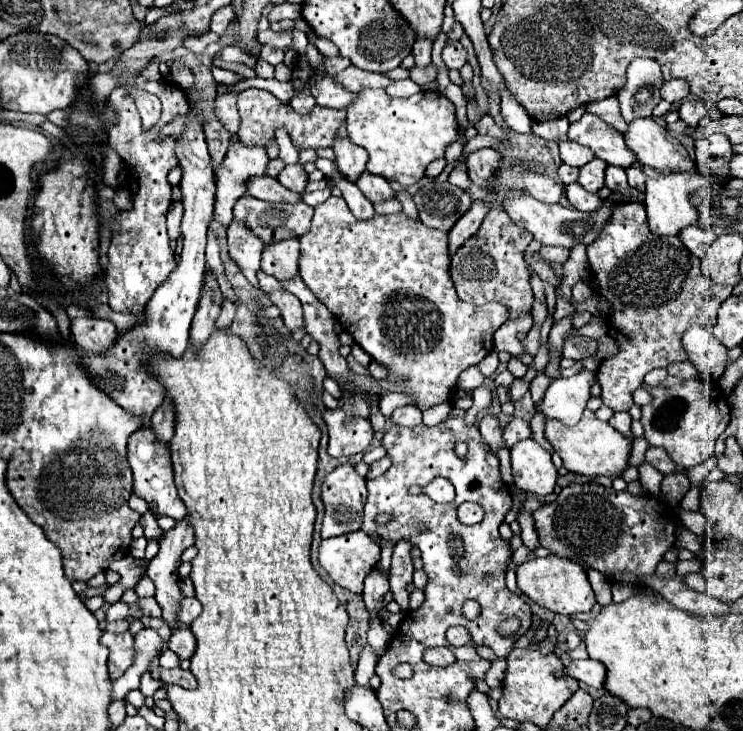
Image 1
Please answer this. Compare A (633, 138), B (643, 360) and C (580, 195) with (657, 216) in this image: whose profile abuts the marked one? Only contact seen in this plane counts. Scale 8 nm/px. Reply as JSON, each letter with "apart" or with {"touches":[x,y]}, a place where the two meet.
{"A":{"touches":[679,172]},"B":{"touches":[650,229]},"C":"apart"}

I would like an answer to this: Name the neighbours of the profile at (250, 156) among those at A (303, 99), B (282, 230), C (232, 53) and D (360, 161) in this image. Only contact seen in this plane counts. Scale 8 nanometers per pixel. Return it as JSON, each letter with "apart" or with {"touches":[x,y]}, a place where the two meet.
{"A":"apart","B":{"touches":[234,205]},"C":"apart","D":"apart"}

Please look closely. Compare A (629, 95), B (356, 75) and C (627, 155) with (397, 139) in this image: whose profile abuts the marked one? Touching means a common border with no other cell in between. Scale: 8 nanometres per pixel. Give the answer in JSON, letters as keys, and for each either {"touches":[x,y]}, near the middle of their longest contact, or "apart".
{"A":"apart","B":{"touches":[370,88]},"C":"apart"}

